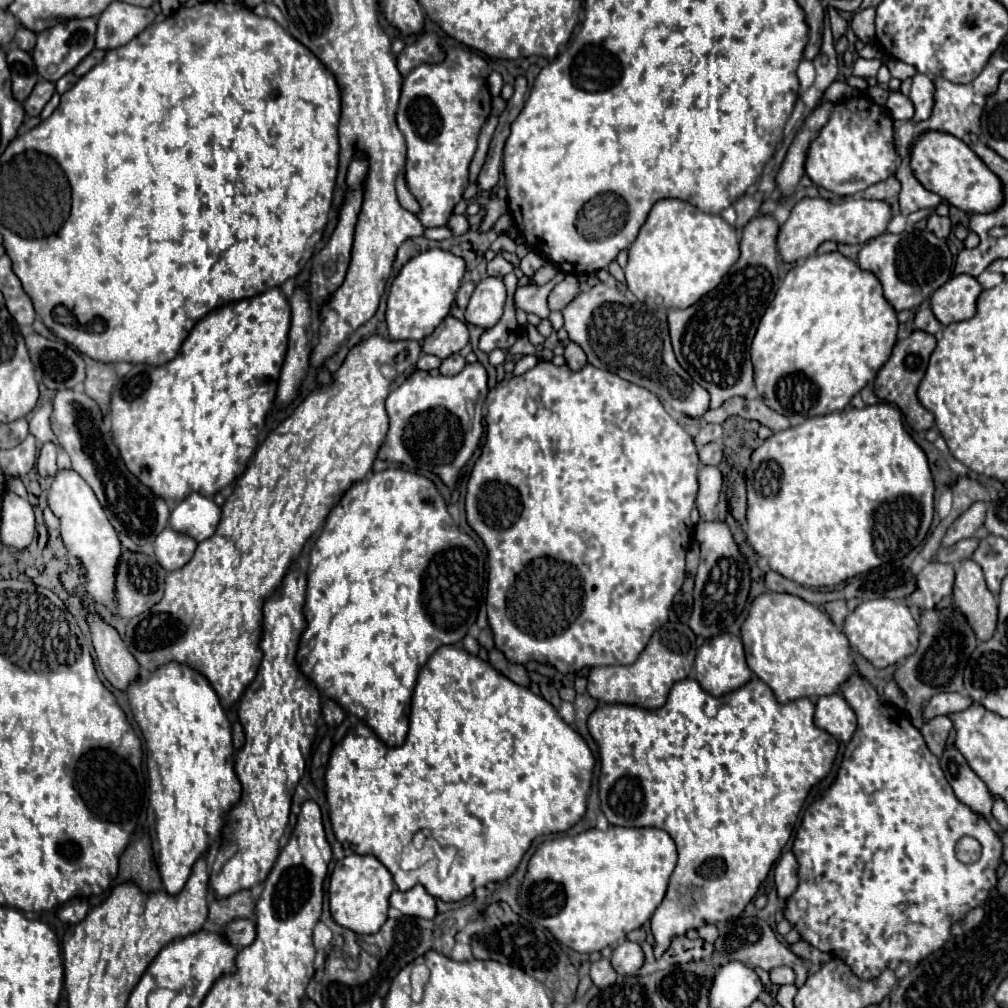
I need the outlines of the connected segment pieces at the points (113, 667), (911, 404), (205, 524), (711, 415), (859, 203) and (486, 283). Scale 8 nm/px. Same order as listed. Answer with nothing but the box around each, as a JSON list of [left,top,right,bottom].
[[87,612,141,690],[875,330,937,432],[169,492,221,542],[703,398,791,430],[777,196,891,262],[465,276,505,328]]

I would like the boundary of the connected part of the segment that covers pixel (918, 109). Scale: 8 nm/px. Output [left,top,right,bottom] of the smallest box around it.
[901,74,935,124]

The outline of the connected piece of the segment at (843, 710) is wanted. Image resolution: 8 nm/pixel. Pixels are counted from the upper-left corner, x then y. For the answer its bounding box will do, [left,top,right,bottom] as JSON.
[815,694,857,744]

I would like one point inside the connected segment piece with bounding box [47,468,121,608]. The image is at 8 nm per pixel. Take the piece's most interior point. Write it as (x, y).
(90, 539)

